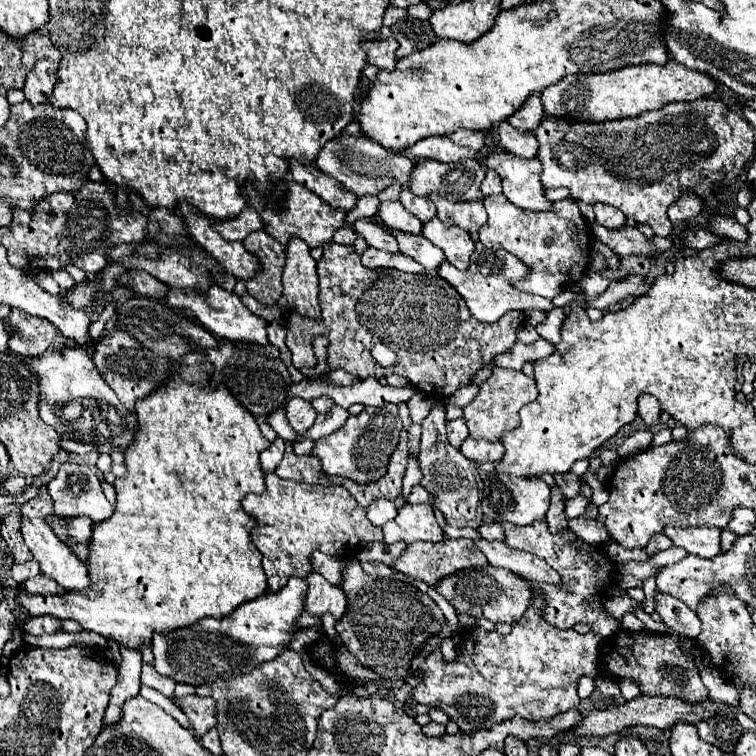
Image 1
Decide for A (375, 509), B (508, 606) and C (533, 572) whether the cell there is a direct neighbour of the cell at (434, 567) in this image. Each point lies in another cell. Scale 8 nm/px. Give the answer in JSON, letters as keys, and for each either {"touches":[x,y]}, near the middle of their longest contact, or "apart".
{"A":"apart","B":{"touches":[460,570]},"C":{"touches":[481,552]}}

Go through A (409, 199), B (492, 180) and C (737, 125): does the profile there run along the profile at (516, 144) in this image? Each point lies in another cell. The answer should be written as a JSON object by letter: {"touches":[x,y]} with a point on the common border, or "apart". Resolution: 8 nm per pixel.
{"A":"apart","B":"apart","C":{"touches":[537,144]}}

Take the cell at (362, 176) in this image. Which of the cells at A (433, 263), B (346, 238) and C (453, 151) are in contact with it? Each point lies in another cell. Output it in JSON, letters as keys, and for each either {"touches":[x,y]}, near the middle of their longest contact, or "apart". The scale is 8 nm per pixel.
{"A":"apart","B":"apart","C":{"touches":[407,157]}}

